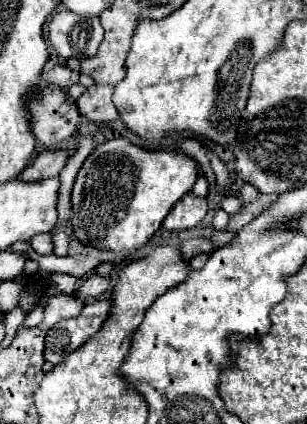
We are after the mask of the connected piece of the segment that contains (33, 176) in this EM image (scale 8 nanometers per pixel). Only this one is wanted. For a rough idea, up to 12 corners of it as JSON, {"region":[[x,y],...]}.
{"region":[[43,150],[35,164],[19,174],[21,180],[57,176],[69,150]]}

